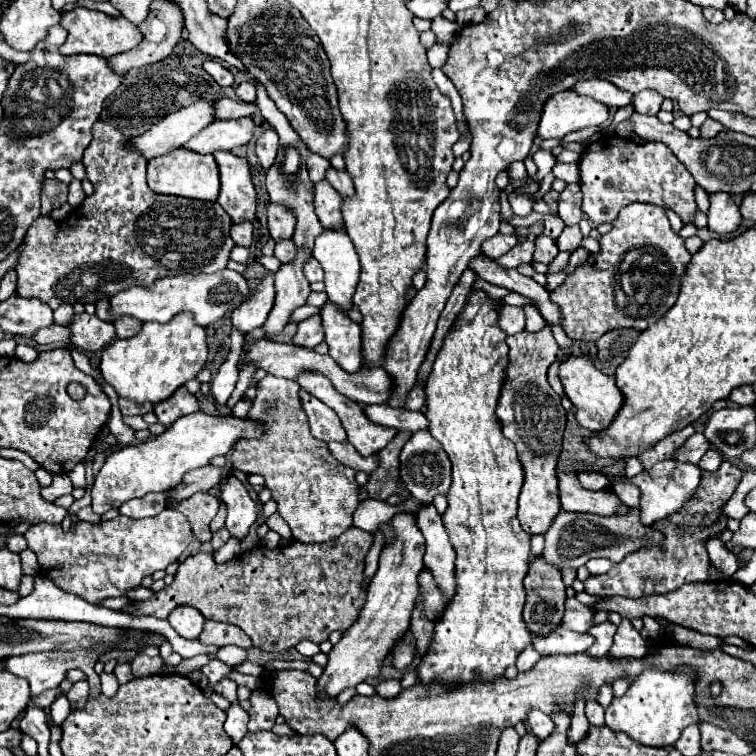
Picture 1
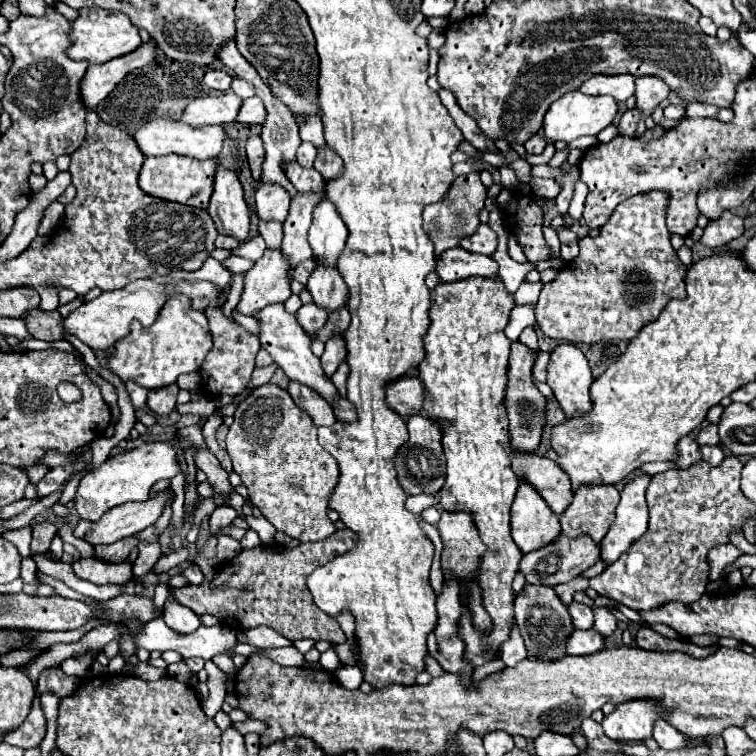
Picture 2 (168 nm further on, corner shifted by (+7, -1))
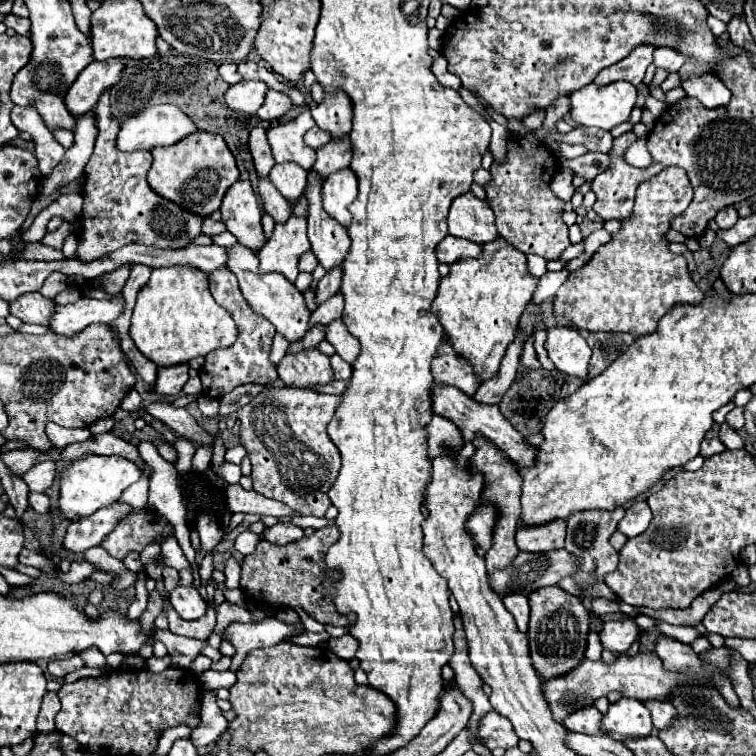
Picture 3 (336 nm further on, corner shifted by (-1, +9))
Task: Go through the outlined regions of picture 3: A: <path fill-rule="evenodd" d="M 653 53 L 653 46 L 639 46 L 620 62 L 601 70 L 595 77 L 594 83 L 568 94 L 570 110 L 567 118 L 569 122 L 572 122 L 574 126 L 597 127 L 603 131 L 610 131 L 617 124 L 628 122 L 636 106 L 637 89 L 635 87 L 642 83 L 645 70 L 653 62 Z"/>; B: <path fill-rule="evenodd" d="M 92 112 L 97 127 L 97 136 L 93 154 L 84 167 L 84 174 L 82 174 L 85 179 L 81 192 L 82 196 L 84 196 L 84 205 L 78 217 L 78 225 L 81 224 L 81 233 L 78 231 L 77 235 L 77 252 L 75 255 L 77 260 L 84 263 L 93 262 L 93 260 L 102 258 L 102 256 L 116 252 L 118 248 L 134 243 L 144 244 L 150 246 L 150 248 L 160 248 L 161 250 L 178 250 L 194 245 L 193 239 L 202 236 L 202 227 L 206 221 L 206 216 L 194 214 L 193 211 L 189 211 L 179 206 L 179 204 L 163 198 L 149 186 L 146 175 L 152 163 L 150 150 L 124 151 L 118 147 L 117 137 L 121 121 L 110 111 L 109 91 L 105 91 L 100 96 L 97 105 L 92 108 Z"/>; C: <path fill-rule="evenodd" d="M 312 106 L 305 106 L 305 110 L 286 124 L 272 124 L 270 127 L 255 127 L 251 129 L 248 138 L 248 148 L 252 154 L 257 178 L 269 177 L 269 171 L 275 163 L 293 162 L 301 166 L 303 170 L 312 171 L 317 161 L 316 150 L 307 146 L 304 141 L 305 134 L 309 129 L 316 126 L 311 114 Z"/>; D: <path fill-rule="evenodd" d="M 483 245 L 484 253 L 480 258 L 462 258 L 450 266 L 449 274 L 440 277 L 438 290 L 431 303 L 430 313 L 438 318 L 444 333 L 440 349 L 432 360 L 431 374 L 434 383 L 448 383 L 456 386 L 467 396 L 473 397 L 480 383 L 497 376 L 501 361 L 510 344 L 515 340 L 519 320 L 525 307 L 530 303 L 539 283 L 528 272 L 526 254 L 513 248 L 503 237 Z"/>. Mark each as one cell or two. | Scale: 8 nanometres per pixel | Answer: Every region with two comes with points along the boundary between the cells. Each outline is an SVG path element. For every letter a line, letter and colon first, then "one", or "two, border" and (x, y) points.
A: two, border (593, 83), (604, 85), (613, 81), (624, 80), (629, 81), (635, 86)
B: one
C: two, border (266, 127), (266, 138), (275, 162)
D: two, border (445, 335), (446, 342), (470, 367), (470, 371), (479, 383)

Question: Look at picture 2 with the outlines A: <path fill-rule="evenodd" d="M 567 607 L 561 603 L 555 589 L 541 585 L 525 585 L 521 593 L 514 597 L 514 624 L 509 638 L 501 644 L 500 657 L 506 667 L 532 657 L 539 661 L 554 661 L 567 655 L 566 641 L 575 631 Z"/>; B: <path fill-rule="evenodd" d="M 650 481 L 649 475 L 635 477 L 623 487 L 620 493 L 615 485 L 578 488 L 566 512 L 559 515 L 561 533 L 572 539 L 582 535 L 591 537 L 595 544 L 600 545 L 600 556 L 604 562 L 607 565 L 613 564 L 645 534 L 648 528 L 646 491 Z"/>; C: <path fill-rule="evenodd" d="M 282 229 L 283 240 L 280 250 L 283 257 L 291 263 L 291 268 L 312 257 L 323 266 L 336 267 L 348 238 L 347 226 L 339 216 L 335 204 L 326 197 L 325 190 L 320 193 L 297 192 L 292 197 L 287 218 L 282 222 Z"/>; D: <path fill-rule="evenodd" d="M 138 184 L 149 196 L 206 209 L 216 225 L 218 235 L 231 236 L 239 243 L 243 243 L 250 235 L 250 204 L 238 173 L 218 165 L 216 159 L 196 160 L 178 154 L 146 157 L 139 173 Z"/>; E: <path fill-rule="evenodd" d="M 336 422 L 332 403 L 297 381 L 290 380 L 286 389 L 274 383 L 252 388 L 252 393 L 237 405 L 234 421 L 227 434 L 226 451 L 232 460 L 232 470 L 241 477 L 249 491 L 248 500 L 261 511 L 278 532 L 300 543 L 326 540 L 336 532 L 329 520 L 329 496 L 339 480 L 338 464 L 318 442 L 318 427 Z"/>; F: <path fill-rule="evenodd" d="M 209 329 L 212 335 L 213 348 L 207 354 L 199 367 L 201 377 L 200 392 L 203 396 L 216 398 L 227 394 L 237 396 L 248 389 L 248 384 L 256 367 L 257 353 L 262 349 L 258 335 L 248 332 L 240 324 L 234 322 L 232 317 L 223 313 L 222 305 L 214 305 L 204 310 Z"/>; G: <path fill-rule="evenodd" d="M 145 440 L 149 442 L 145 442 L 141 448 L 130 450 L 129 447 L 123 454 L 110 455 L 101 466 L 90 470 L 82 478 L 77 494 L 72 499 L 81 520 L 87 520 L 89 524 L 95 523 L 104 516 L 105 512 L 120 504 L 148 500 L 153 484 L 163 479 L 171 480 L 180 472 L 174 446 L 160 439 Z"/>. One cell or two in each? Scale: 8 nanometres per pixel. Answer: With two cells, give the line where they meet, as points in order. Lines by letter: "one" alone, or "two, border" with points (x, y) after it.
A: two, border (514, 623), (517, 625), (528, 656)
B: two, border (620, 493), (615, 508), (615, 517), (600, 544)
C: two, border (326, 197), (312, 209), (311, 222), (307, 230), (307, 241), (313, 256)
D: two, border (218, 165), (213, 173), (213, 188), (209, 196), (207, 209)
E: two, border (286, 388), (292, 401), (304, 409), (318, 426)
F: one
G: one

